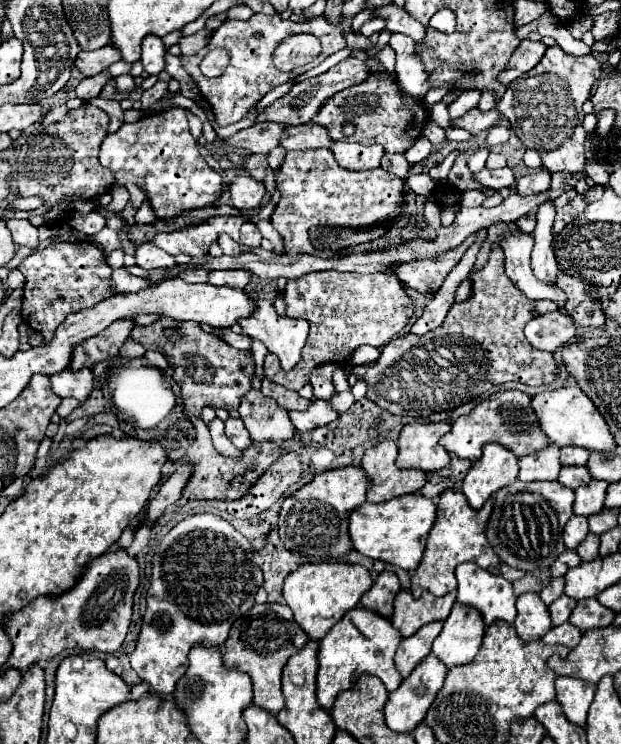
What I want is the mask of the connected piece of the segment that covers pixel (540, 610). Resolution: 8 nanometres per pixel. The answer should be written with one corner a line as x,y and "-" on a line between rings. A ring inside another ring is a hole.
527,593
517,597
517,617
515,629
523,641
541,641
543,635
551,629
549,609
537,593

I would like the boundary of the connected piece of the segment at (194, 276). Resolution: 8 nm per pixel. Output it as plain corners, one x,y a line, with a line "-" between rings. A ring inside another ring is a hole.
188,269
178,272
172,277
178,277
188,283
207,283
209,271
206,269

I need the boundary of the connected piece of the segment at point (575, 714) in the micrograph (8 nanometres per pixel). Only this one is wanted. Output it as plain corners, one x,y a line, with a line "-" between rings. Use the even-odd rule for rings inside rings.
557,677
555,689
557,689
557,701
563,707
565,717
575,725
585,727
587,711
589,711
589,705
593,703
593,695
595,695
595,685
583,683
579,679

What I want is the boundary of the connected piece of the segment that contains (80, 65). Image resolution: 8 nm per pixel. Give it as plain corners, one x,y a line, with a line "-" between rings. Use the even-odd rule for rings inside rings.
107,45
107,47
101,47
99,51
81,51
75,59
75,67
85,77
91,77
91,75
105,71
111,63
115,63
119,59
121,59
121,51
113,45

